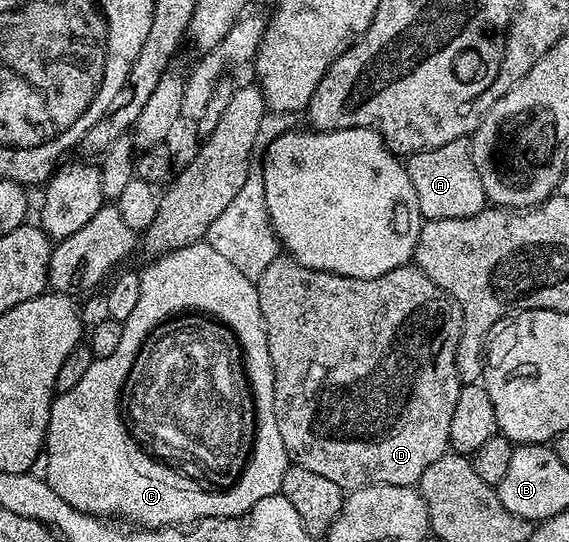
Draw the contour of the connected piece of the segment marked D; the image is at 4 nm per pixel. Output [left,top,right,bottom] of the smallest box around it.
[254,254,464,490]

